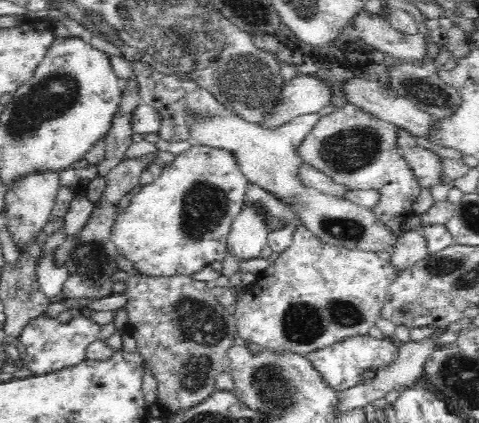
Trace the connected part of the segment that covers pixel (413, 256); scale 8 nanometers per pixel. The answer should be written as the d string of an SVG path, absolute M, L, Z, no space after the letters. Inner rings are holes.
M421 227L410 231L403 231L398 237L398 241L390 250L391 269L398 276L401 272L407 271L409 267L417 265L427 254L426 241L421 235Z

